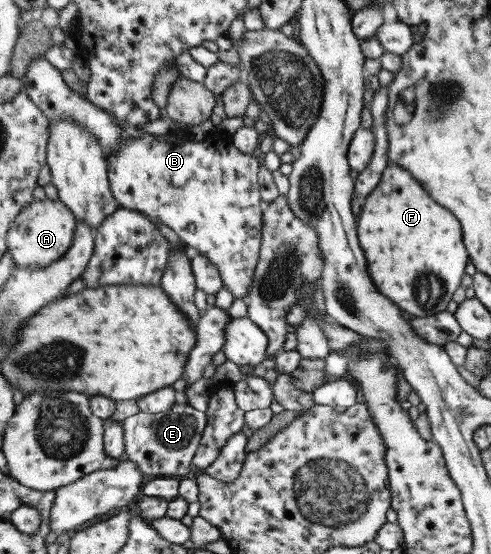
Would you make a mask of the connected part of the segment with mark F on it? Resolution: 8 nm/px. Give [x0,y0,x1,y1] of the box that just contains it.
[358,163,469,317]

